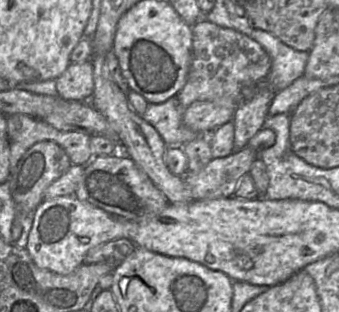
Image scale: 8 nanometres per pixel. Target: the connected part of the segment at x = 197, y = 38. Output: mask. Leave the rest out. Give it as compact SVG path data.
M199 19L192 26L192 57L183 88L176 95L184 108L197 101L237 100L240 105L248 96L247 87L262 81L271 69L271 58L262 46L247 35Z

